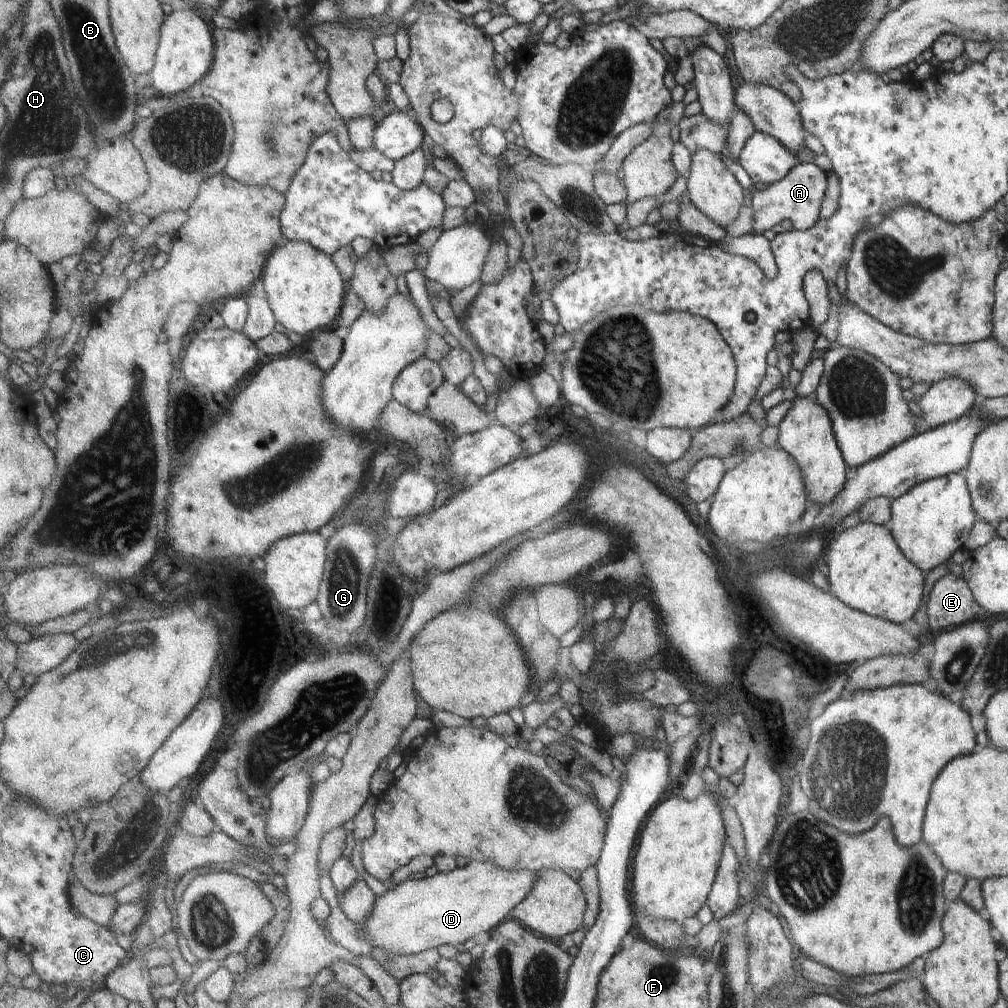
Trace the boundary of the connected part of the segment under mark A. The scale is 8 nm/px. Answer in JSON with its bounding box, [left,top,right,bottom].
[752,163,828,235]

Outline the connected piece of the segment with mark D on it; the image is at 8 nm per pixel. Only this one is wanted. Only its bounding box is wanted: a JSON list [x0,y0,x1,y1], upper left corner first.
[358,860,539,956]

